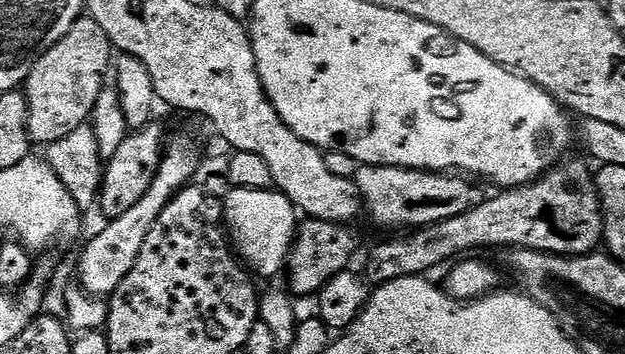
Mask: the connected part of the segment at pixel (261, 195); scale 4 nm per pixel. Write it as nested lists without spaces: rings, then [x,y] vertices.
[[[234,189],[229,193],[231,195],[224,199],[224,227],[237,258],[255,276],[278,275],[281,271],[283,274],[300,226],[299,220],[294,220],[296,208],[285,201],[266,203],[265,191]]]

